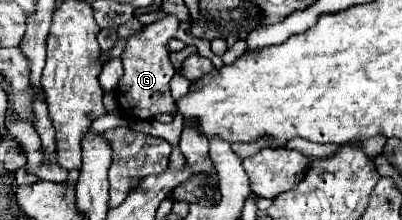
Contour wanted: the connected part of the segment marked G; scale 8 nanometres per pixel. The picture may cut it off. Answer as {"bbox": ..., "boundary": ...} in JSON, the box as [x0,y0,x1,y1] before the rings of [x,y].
{"bbox":[116,16,180,120],"boundary":[[[166,16],[154,24],[144,26],[140,32],[128,38],[126,50],[120,56],[124,64],[124,76],[118,82],[116,100],[122,116],[138,118],[138,120],[152,120],[158,114],[176,114],[176,102],[170,96],[170,78],[174,76],[174,66],[170,62],[168,40],[176,38],[180,28],[180,20],[176,16]]]}

